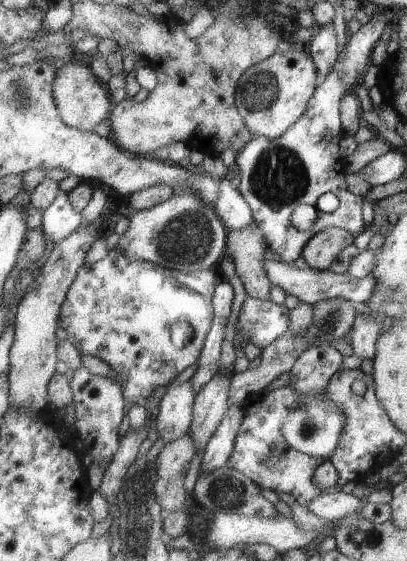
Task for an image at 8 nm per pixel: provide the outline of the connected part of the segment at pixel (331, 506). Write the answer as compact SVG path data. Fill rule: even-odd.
M322 492L317 498L308 504L309 511L321 519L329 522L343 520L348 514L360 511L363 499L358 499L354 494Z

